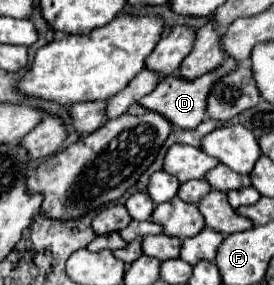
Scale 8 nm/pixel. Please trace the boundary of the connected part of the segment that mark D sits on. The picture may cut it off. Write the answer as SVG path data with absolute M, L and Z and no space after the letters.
M226 58L222 66L218 66L212 72L206 72L204 76L200 76L198 80L192 80L192 82L184 80L182 76L166 76L158 82L158 88L154 88L154 92L150 92L150 96L146 96L146 100L140 100L140 102L142 102L142 106L166 116L178 128L194 128L206 116L206 102L208 102L208 96L210 96L214 82L218 82L218 78L234 72L236 68L238 68L238 60Z

